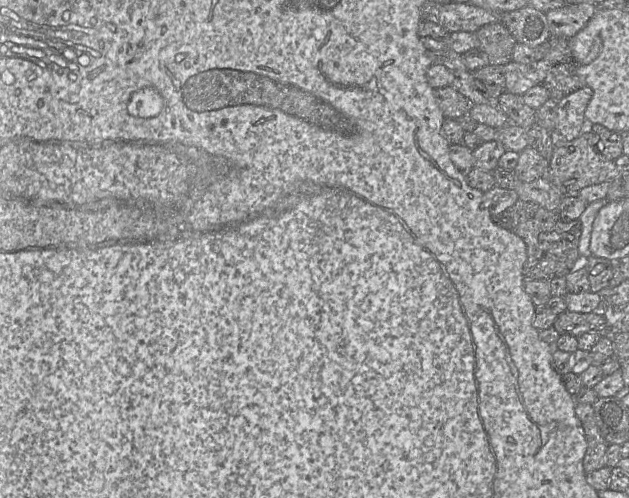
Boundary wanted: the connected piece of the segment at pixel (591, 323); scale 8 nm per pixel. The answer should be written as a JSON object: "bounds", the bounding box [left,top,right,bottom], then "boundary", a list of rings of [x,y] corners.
{"bounds":[552,310,607,337],"boundary":[[[566,310],[557,316],[552,327],[559,334],[579,337],[587,332],[599,332],[606,324],[607,319],[601,311],[576,313]]]}

